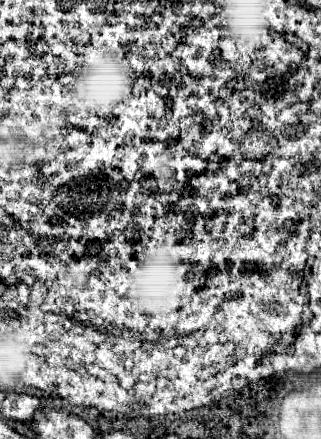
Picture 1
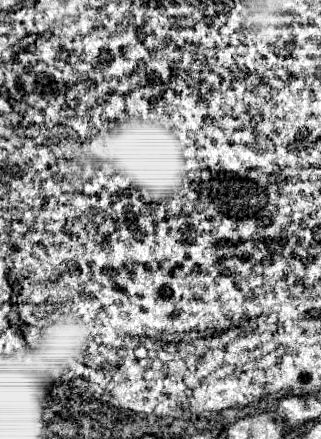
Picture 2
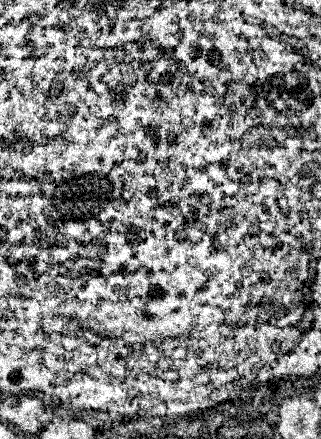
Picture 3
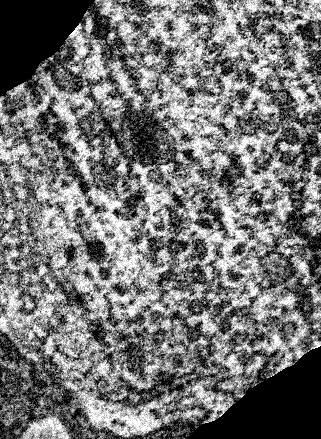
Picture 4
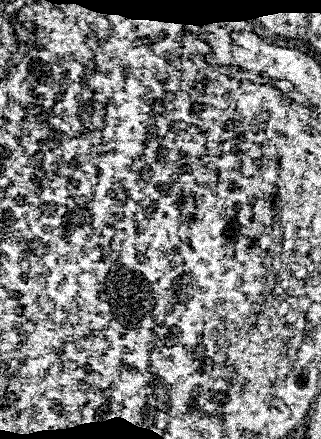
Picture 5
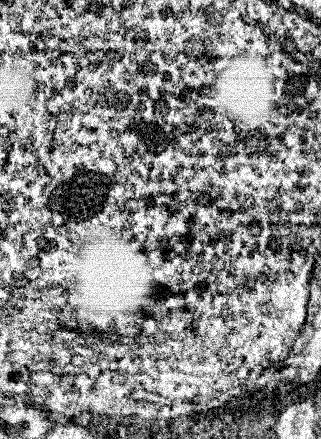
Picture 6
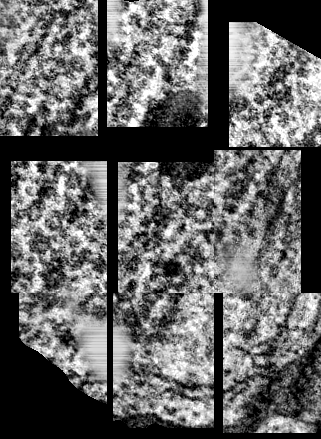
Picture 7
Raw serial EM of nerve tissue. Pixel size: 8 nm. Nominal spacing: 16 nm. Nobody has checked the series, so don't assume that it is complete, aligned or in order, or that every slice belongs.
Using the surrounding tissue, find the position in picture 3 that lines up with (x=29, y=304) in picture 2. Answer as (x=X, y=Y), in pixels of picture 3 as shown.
(x=291, y=304)

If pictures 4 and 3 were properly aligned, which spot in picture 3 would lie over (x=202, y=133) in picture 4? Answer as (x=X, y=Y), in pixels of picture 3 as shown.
(x=104, y=142)

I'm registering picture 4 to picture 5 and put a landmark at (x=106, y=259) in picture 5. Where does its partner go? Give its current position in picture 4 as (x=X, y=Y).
(x=184, y=156)

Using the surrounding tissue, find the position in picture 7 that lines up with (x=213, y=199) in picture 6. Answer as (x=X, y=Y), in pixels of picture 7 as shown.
(x=126, y=270)

